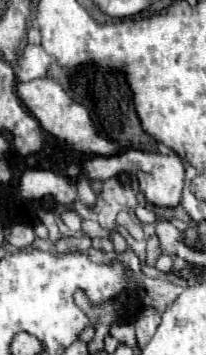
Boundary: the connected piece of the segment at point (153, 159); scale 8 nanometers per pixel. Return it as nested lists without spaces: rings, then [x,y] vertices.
[[[126,149],[110,157],[104,157],[104,155],[84,157],[80,165],[90,179],[100,179],[100,181],[114,177],[116,173],[122,173],[122,171],[136,173],[140,181],[140,191],[150,203],[160,205],[160,207],[176,207],[180,203],[180,195],[184,187],[184,163],[178,153],[162,155],[162,153],[150,153],[150,151],[140,151],[140,149]]]

